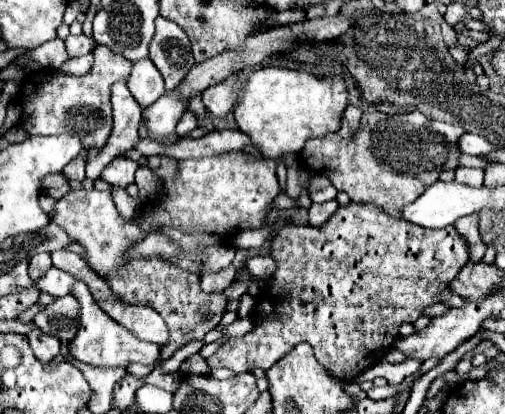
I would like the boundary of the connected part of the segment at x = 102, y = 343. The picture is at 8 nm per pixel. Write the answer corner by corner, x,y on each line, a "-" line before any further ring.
78,281
76,287
72,289
72,295
80,301
82,311
80,311
80,329
78,335
74,337
74,341
70,343
70,355
76,357
82,363
88,363
92,367
128,367
130,363
144,363
144,365
152,365
160,359
160,347
156,343
148,343
148,341
140,341
136,339
126,327
120,327
120,323
116,323
112,317
108,317
98,303
94,301
90,289

